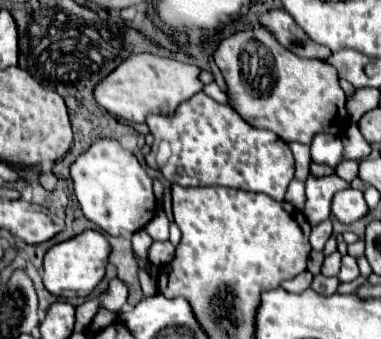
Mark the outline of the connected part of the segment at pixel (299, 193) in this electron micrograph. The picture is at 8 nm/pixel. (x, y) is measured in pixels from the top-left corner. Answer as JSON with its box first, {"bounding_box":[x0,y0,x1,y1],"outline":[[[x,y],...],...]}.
{"bounding_box":[286,180,306,210],"outline":[[[292,180],[292,184],[288,186],[288,192],[286,192],[286,202],[290,202],[292,206],[296,206],[298,210],[304,208],[306,196],[304,196],[304,184],[302,182]]]}

